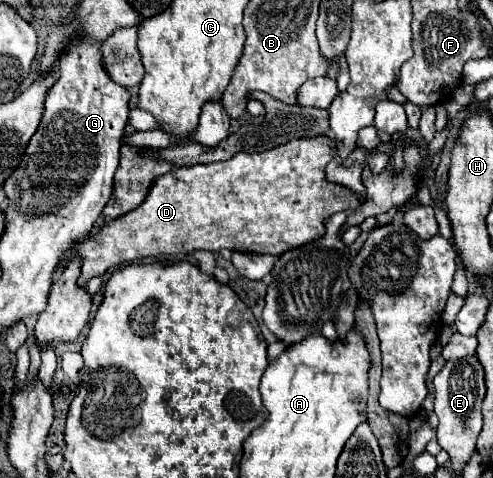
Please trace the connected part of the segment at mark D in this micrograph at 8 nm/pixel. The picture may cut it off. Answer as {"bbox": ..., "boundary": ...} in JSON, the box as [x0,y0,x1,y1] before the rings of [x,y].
{"bbox":[64,136,418,286],"boundary":[[[326,136],[300,138],[300,142],[288,142],[284,146],[276,146],[262,154],[240,152],[226,162],[196,164],[190,168],[172,168],[168,174],[152,182],[148,196],[136,210],[104,224],[94,236],[86,236],[82,242],[76,242],[74,246],[70,246],[68,254],[64,254],[64,262],[70,258],[80,258],[82,274],[78,278],[78,286],[86,286],[90,278],[102,276],[112,266],[146,258],[146,256],[158,256],[158,254],[176,256],[180,252],[192,254],[196,250],[210,250],[210,252],[238,250],[244,254],[280,256],[282,252],[288,252],[296,246],[302,246],[310,240],[320,238],[320,234],[324,234],[324,220],[336,212],[352,210],[350,226],[358,226],[368,216],[376,216],[376,214],[388,212],[390,208],[404,206],[416,194],[416,188],[418,188],[416,174],[404,176],[402,172],[396,176],[390,170],[384,170],[380,174],[372,174],[370,170],[364,170],[362,182],[366,186],[366,202],[360,206],[358,196],[352,190],[340,184],[326,182],[324,178],[324,166],[334,158],[336,154],[334,148],[336,144]]]}

